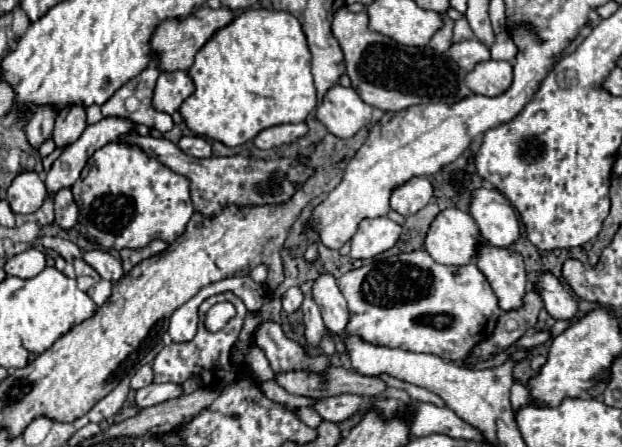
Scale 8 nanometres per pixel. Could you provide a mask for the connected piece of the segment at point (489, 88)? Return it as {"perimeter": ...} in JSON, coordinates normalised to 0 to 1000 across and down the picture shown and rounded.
{"perimeter":[[[778,136],[768,141],[752,168],[749,168],[749,190],[759,199],[765,213],[778,217],[801,217],[823,190],[823,145],[817,136]]]}

